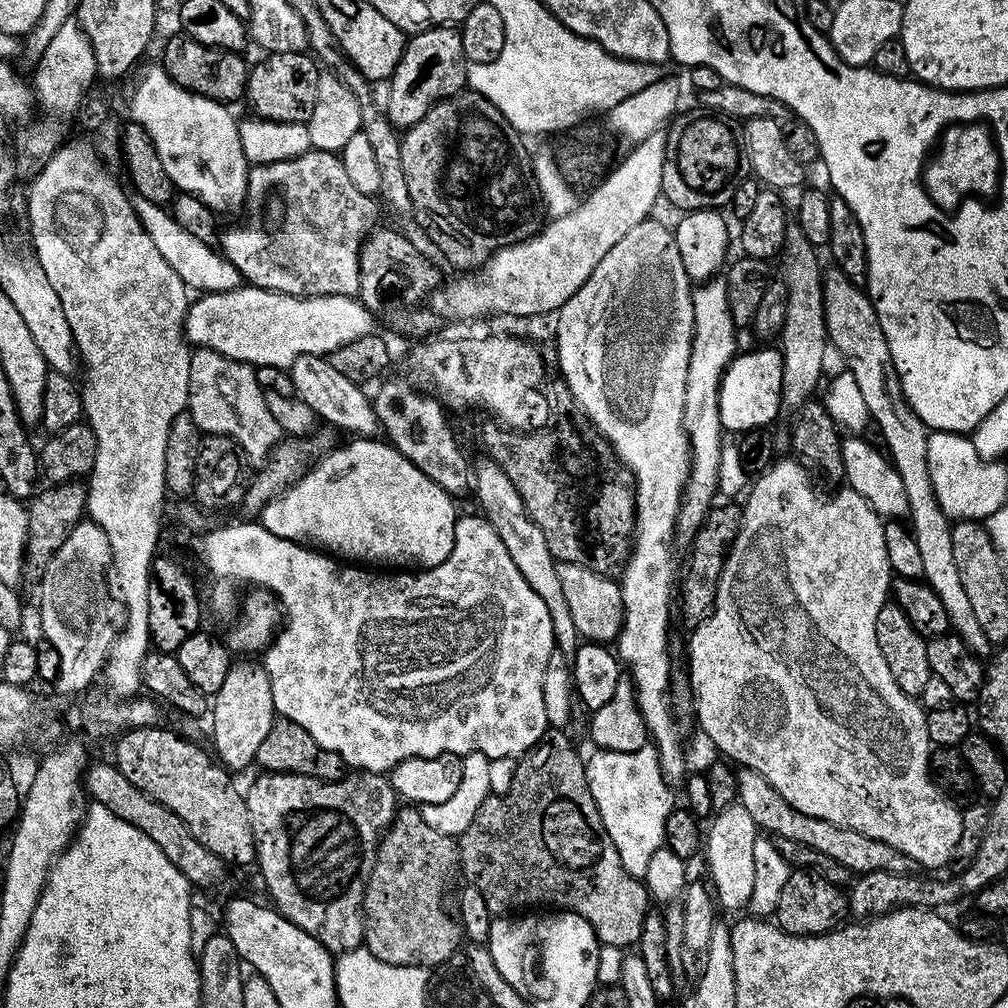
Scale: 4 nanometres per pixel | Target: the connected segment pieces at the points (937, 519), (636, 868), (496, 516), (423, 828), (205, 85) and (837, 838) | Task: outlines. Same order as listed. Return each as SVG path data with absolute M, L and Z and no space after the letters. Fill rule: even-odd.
M832 266L823 273L824 281L824 325L828 331L827 343L836 348L844 359L845 369L858 382L863 401L871 423L880 427L880 436L884 439L883 447L892 464L902 474L902 486L906 486L908 499L908 516L914 538L918 542L918 550L922 553L923 579L942 598L942 606L946 606L946 614L951 631L966 642L966 646L974 655L981 658L991 657L994 645L982 634L982 626L978 626L974 610L958 579L958 566L954 566L954 550L952 549L952 524L950 517L938 506L936 495L930 482L930 470L926 462L926 446L928 433L926 427L914 414L908 404L900 379L894 370L894 362L890 358L890 346L886 342L886 334L882 334L882 322L878 322L878 314L872 305L867 291L861 285L853 283L842 270Z
M647 744L634 751L595 749L592 752L585 761L591 796L624 868L632 876L642 878L649 865L650 854L665 845L666 818L676 806L668 790L669 783L661 773L656 747Z
M481 458L474 464L474 492L476 488L476 500L480 503L479 511L485 520L494 526L498 538L502 538L502 546L510 550L510 558L514 558L514 566L526 578L530 590L546 602L546 610L550 614L550 622L554 626L554 638L556 639L556 651L569 658L576 655L578 645L582 637L574 626L574 618L570 618L570 606L566 606L566 594L562 594L562 586L558 583L558 563L550 554L550 546L546 546L546 538L542 530L530 518L518 490L514 490L514 484L510 478L506 478L506 472L498 462L487 458Z
M404 807L397 811L396 819L380 837L376 850L376 864L372 868L372 876L368 879L368 888L364 892L364 944L370 954L374 954L374 958L387 964L432 970L452 959L462 948L461 925L446 907L446 895L444 896L452 871L457 871L460 850L453 837L441 834L428 825L426 818L422 818L419 807Z
M177 34L177 36L170 37L164 44L162 67L164 73L178 86L228 106L231 105L231 100L236 100L239 96L241 99L248 90L250 64L240 55L239 51L206 46L194 38Z
M741 767L736 772L736 794L738 803L744 807L746 814L754 818L757 829L776 838L790 838L790 842L802 842L802 846L810 846L810 850L818 850L818 854L827 854L834 862L842 862L853 874L866 872L903 872L912 874L918 865L914 858L894 850L894 846L886 846L886 842L878 842L878 838L866 838L866 834L858 834L858 830L850 830L846 826L838 826L834 822L826 822L826 818L810 818L810 814L802 814L774 790L753 768Z

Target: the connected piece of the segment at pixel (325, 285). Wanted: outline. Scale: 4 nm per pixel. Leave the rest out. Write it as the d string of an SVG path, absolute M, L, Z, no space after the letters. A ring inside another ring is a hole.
M309 150L303 152L301 156L295 156L282 162L270 162L249 167L248 193L243 206L244 224L236 224L233 228L226 229L225 232L223 229L218 240L218 248L222 255L239 270L241 277L249 285L291 296L342 295L356 298L360 294L360 247L377 227L376 219L380 216L379 207L381 208L381 205L373 197L362 194L362 190L354 190L354 182L350 182L350 177L346 174L346 166L341 162L337 153Z

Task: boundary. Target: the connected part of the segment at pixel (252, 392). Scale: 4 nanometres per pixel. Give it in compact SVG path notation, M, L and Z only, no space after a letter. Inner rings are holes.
M196 348L190 358L188 415L194 418L201 433L209 436L229 436L242 446L249 465L260 466L280 443L282 433L278 422L266 407L265 391L256 377L256 368L226 358L209 348Z

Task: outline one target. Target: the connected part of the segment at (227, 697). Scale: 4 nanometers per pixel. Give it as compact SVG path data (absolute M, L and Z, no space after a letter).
M240 658L233 661L229 673L226 674L225 681L222 682L221 689L213 695L213 706L212 703L210 706L210 712L212 708L212 740L217 752L215 752L215 755L217 759L232 772L253 765L258 747L261 746L263 739L269 734L278 714L274 706L274 696L269 675L266 673L261 661L256 660L256 662L254 662L252 660L255 659Z

